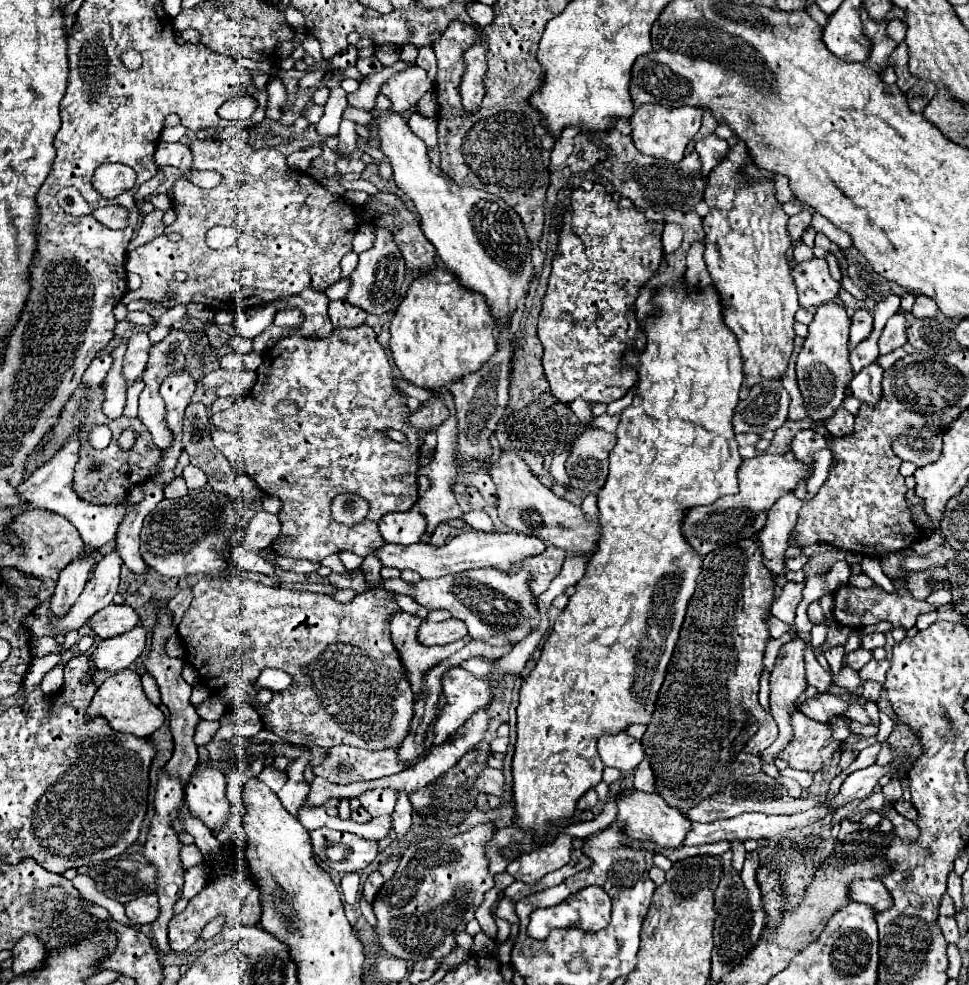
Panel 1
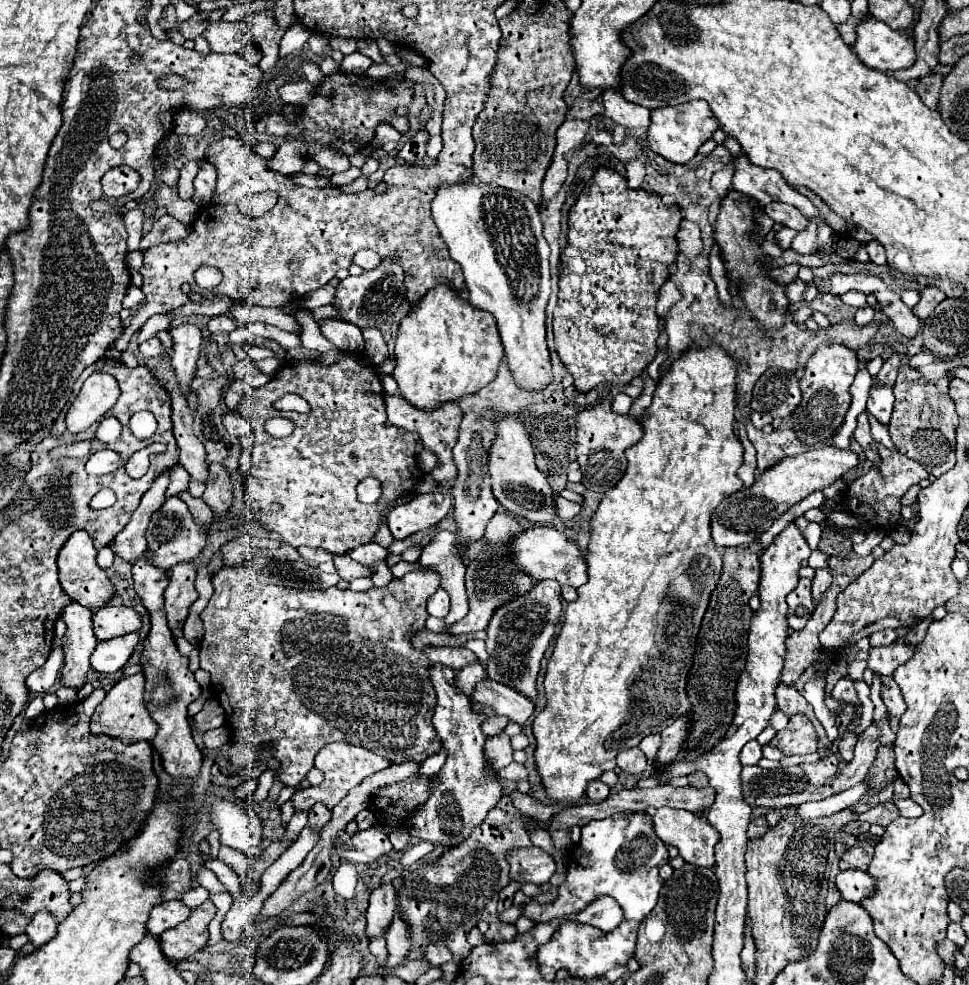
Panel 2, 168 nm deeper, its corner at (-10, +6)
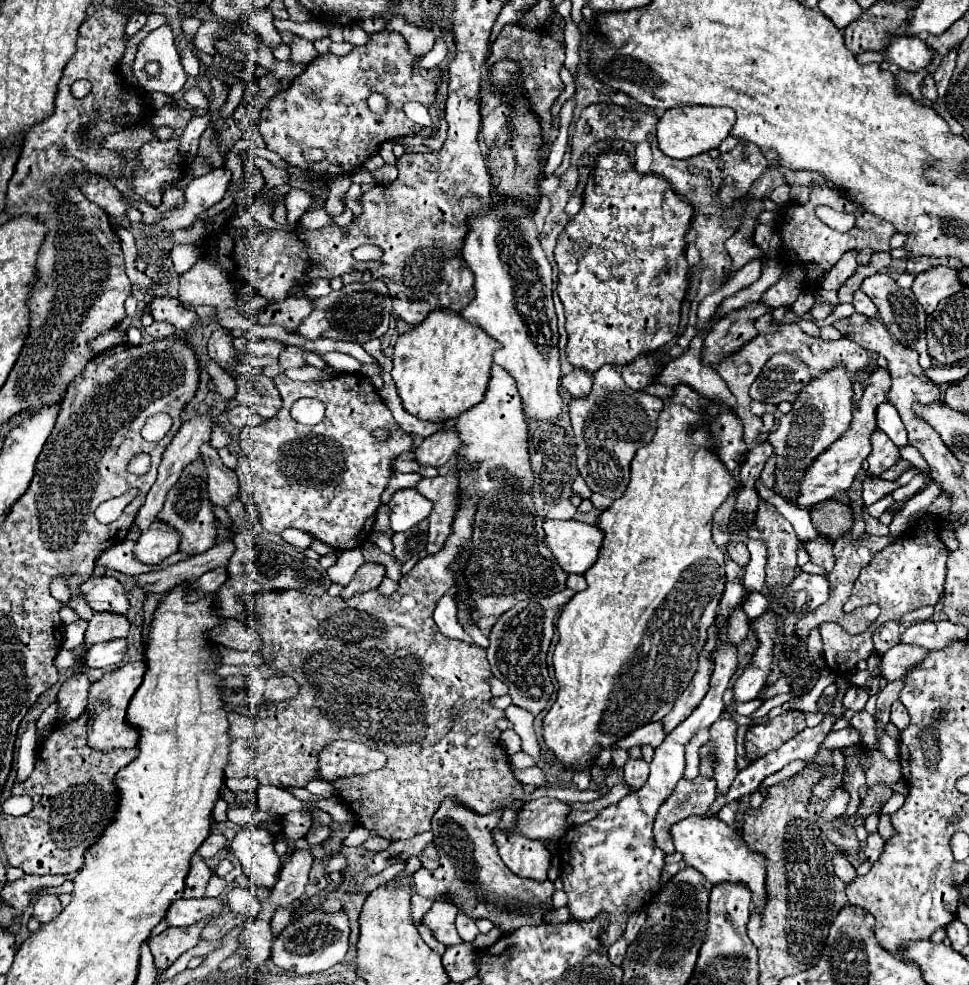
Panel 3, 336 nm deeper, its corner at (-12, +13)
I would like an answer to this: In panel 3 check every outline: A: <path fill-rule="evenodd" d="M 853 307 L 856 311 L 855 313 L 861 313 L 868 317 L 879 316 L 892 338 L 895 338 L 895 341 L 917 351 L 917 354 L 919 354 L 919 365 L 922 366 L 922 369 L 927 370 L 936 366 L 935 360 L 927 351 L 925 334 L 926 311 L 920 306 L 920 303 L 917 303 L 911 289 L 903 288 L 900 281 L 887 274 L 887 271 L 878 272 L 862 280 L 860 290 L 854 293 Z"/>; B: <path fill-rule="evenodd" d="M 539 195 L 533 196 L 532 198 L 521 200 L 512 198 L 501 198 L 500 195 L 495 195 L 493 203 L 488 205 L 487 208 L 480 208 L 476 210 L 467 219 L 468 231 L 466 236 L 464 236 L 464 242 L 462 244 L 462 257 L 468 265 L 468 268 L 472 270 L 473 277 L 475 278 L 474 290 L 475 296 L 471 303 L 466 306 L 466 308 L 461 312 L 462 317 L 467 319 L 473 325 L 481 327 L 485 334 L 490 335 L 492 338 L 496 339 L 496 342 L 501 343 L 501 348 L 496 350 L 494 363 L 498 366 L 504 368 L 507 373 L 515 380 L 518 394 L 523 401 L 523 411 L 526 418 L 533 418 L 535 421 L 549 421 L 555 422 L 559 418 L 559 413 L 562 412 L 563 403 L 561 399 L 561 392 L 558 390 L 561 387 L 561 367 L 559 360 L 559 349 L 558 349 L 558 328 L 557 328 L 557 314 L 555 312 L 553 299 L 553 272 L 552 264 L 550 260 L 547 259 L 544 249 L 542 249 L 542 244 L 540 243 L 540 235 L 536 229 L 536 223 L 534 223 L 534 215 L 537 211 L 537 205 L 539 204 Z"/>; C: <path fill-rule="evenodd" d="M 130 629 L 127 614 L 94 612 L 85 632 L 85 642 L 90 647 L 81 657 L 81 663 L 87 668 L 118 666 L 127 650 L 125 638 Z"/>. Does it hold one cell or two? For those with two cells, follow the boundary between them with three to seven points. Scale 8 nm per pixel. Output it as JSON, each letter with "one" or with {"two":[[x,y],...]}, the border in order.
{"A":{"two":[[860,288],[872,301],[877,315]]},"B":"one","C":{"two":[[124,638],[111,638],[102,642],[95,642],[90,646]]}}

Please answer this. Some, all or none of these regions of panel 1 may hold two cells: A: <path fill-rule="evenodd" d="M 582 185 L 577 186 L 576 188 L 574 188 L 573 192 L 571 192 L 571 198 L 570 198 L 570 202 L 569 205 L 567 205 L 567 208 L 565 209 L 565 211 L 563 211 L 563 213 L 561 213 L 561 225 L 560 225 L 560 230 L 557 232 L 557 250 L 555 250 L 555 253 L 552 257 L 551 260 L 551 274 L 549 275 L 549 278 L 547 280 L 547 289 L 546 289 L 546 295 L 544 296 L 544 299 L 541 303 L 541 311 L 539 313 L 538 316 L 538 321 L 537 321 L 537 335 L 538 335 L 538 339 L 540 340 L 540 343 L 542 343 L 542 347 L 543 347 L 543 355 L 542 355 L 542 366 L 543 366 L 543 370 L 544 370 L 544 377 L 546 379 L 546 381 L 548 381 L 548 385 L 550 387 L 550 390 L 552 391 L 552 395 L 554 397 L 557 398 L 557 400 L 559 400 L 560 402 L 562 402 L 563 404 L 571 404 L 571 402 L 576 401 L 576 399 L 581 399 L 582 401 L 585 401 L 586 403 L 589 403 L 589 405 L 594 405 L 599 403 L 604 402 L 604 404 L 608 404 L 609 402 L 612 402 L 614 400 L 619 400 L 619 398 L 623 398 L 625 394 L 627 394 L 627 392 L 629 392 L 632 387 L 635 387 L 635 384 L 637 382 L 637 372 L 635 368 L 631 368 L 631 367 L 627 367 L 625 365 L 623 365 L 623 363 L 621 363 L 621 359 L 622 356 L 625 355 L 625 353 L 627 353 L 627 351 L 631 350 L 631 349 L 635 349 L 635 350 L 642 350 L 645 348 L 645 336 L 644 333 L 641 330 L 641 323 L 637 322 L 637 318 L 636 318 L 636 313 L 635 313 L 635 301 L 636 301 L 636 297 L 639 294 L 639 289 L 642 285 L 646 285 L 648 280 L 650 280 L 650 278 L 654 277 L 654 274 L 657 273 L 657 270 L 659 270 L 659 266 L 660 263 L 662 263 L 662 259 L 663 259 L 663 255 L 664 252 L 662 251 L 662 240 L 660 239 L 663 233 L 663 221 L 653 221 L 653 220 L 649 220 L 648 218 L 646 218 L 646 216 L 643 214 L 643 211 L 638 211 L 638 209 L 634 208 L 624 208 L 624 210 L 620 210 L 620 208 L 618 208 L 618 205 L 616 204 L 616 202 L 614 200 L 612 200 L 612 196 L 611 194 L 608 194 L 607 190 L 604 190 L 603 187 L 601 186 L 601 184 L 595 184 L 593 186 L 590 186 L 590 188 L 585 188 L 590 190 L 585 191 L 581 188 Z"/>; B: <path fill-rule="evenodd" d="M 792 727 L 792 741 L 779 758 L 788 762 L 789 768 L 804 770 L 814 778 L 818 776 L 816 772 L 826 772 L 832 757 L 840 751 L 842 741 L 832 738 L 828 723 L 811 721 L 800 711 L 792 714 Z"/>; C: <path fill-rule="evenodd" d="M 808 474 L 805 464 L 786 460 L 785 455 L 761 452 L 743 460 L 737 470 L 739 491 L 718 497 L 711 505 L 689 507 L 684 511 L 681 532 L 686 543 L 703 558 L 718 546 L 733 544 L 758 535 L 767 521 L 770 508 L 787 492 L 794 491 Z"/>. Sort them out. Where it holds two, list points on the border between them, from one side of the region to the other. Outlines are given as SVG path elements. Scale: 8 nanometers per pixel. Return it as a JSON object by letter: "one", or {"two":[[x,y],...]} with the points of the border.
{"A":"one","B":"one","C":"one"}

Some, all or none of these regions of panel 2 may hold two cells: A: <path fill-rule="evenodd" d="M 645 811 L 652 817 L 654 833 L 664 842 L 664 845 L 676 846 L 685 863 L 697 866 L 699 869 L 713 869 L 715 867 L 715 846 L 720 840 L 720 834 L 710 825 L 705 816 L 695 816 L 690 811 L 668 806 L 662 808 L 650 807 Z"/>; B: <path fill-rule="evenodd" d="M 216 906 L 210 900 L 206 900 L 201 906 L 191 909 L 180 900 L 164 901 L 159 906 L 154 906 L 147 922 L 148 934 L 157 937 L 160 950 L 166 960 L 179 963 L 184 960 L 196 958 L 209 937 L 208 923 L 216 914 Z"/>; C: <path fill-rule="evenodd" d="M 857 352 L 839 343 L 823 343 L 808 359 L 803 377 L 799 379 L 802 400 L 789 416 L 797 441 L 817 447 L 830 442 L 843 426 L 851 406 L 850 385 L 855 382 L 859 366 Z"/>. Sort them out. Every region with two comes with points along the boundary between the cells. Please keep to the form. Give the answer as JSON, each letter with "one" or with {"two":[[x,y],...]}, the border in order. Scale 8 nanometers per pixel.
{"A":"one","B":{"two":[[192,909],[190,915],[180,924],[166,929],[157,937]]},"C":"one"}

